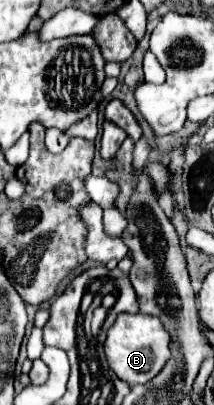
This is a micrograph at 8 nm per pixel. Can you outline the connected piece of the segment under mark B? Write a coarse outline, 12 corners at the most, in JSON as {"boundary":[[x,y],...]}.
{"boundary":[[120,313],[104,353],[118,379],[148,383],[168,361],[158,317]]}

